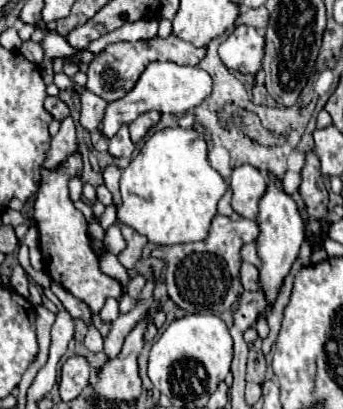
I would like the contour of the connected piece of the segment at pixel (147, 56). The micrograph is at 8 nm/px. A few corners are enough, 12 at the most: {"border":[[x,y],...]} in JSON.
{"border":[[117,50],[89,64],[85,88],[105,102],[135,86],[143,68],[169,50]]}

